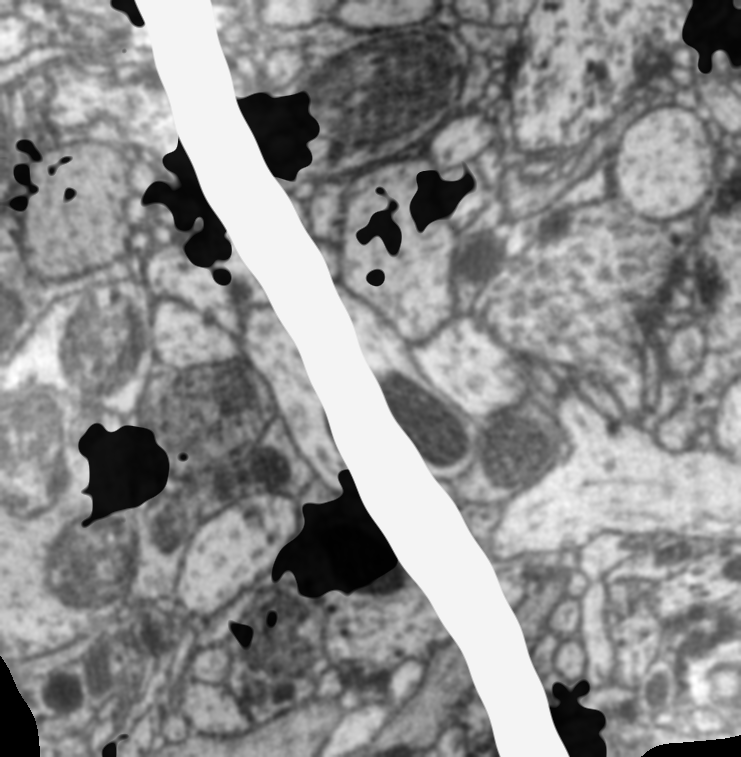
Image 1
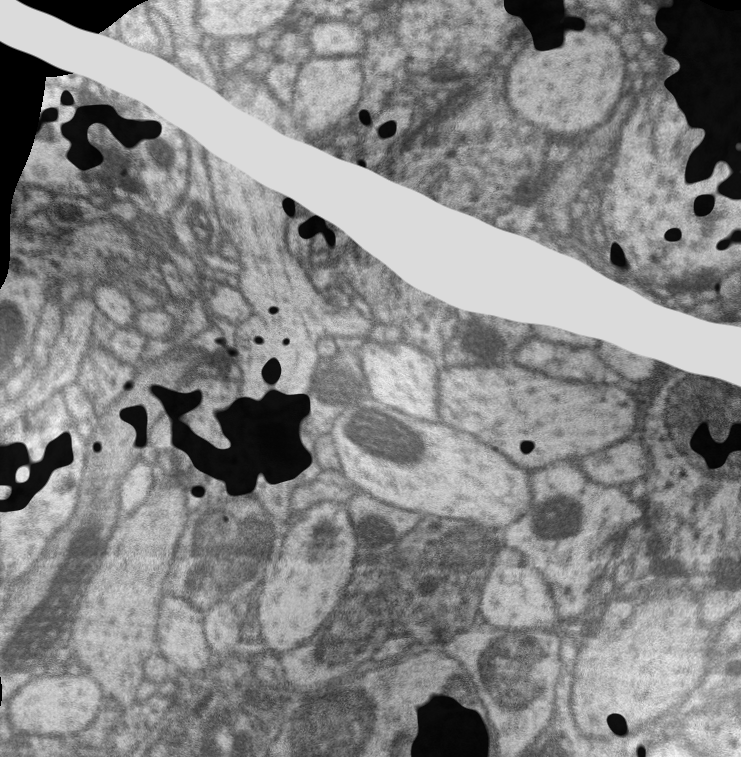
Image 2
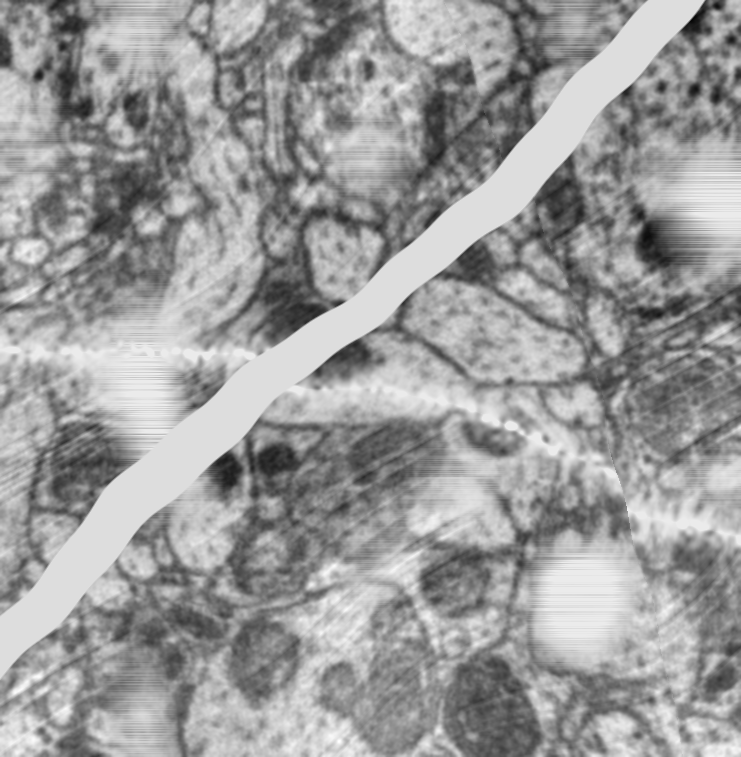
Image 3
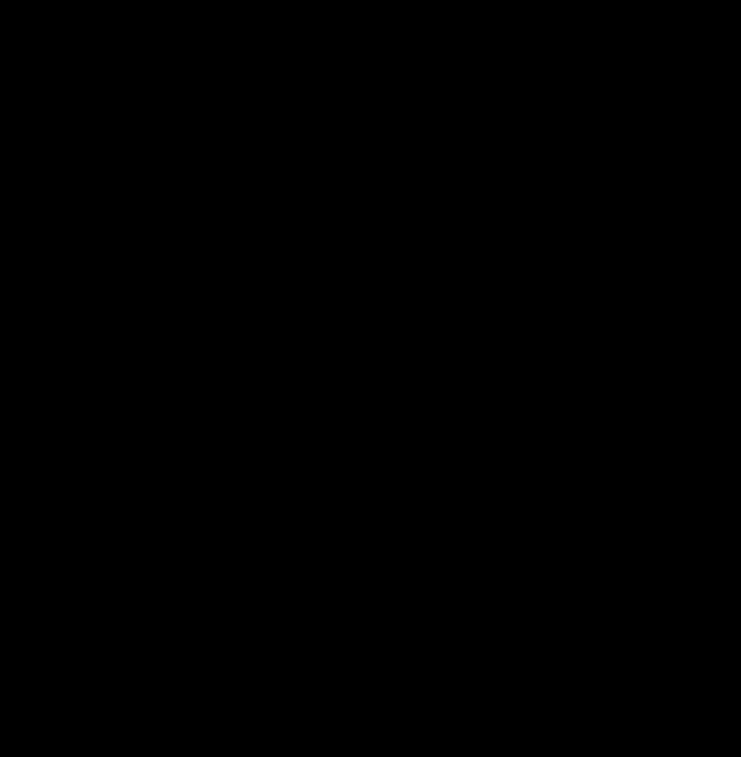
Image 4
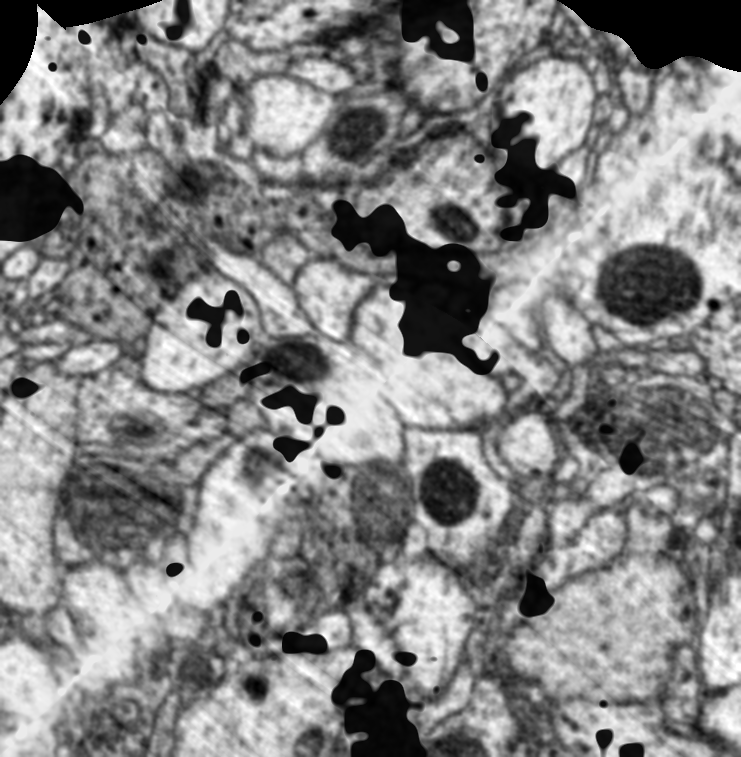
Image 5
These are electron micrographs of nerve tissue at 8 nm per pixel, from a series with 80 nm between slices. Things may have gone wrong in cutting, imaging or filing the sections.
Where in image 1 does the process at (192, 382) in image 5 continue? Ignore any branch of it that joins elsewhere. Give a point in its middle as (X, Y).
(616, 482)

